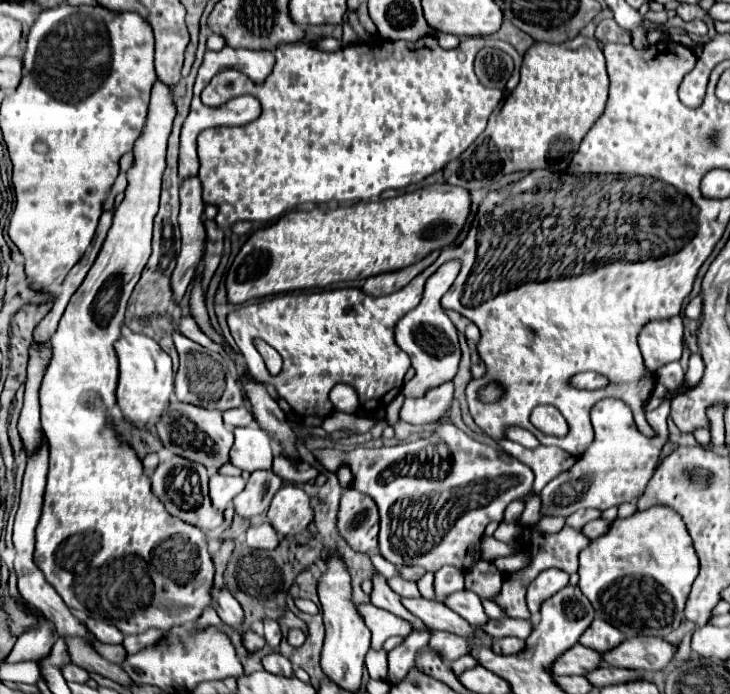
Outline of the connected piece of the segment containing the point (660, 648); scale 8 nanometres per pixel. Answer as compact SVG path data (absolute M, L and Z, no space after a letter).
M632 637L620 643L616 651L602 653L604 663L612 667L636 669L636 671L658 671L666 669L672 657L676 655L678 647L658 639L658 637Z

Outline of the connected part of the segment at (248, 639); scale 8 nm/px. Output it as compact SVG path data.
M246 631L244 633L244 647L248 649L248 651L260 651L264 645L266 645L266 641L264 641L264 637L262 635L258 635L258 633L254 633L254 631Z

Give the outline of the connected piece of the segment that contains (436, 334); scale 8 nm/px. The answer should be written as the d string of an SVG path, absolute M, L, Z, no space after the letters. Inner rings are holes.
M456 261L444 263L428 279L424 299L420 301L420 305L412 313L404 315L396 325L396 343L412 359L412 367L416 369L414 379L408 381L410 397L422 397L422 395L426 395L428 389L434 389L446 381L452 381L458 371L458 363L460 363L458 333L456 333L454 323L450 321L450 317L444 313L444 309L440 305L440 297L444 295L444 291L450 289L458 271L460 271L460 263L456 263Z

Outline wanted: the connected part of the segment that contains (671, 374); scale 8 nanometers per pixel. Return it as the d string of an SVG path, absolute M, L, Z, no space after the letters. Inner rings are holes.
M678 361L658 369L657 381L669 390L676 390L684 382L685 372Z

